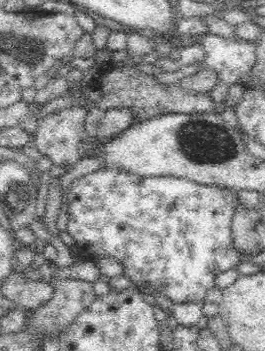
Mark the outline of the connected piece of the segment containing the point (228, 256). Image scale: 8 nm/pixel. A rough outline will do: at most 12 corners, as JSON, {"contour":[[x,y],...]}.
{"contour":[[100,168],[63,197],[79,259],[173,303],[236,268],[230,189]]}

